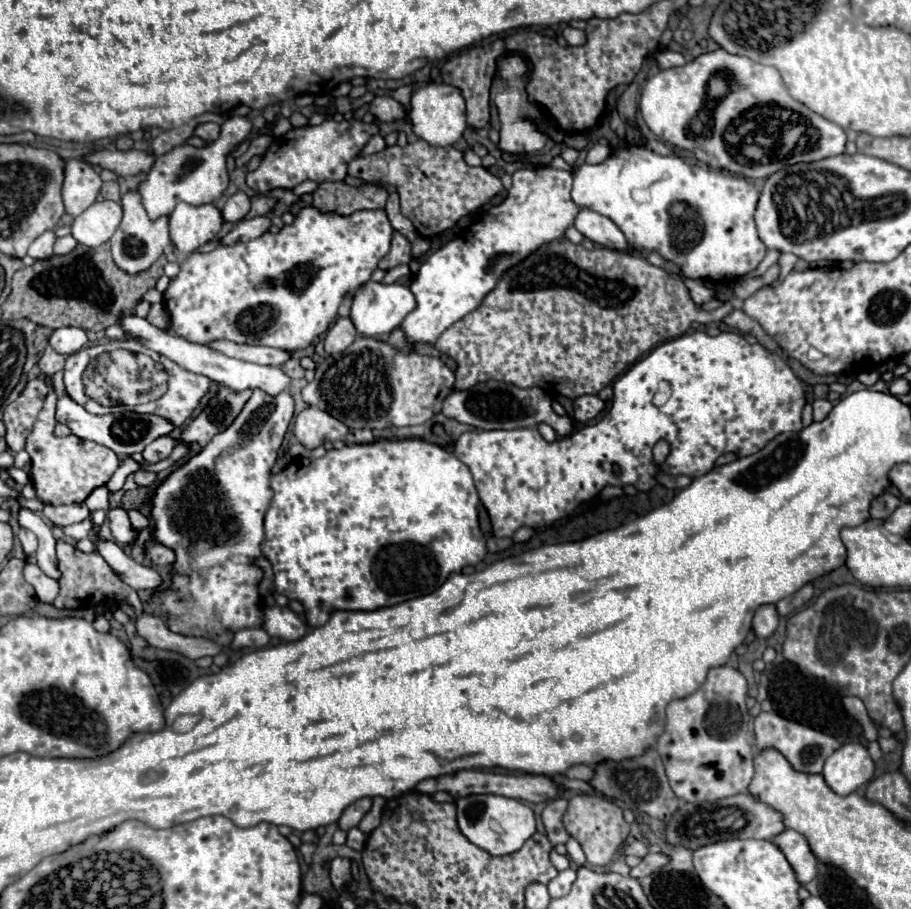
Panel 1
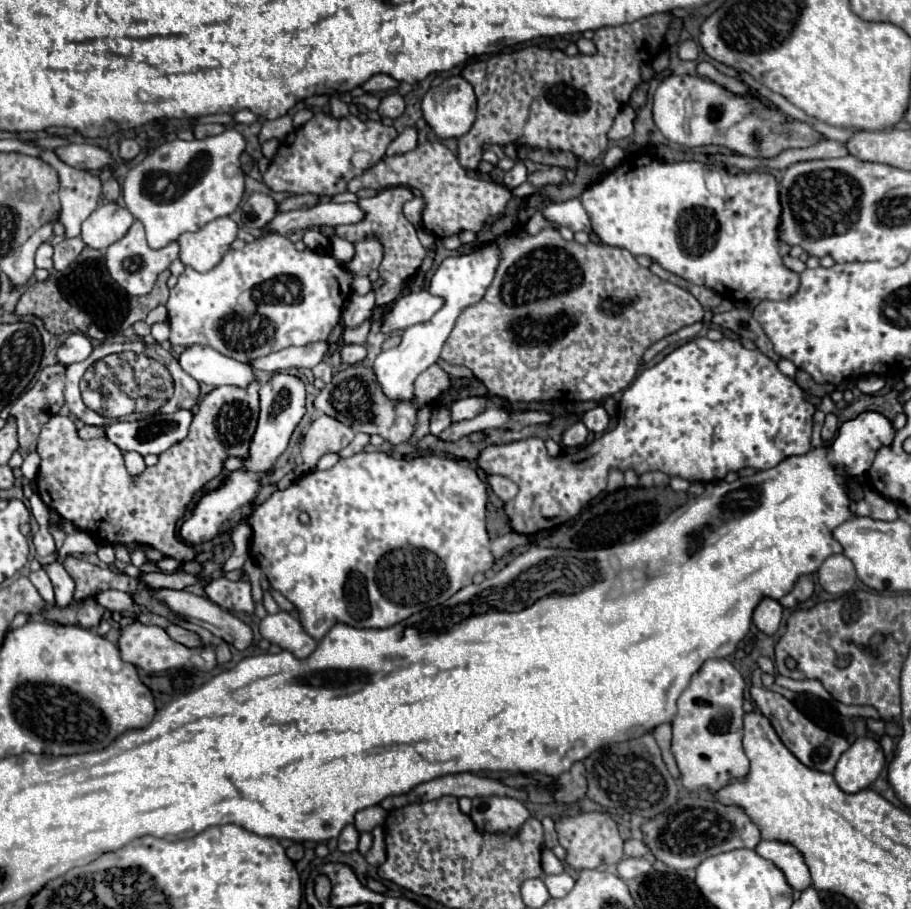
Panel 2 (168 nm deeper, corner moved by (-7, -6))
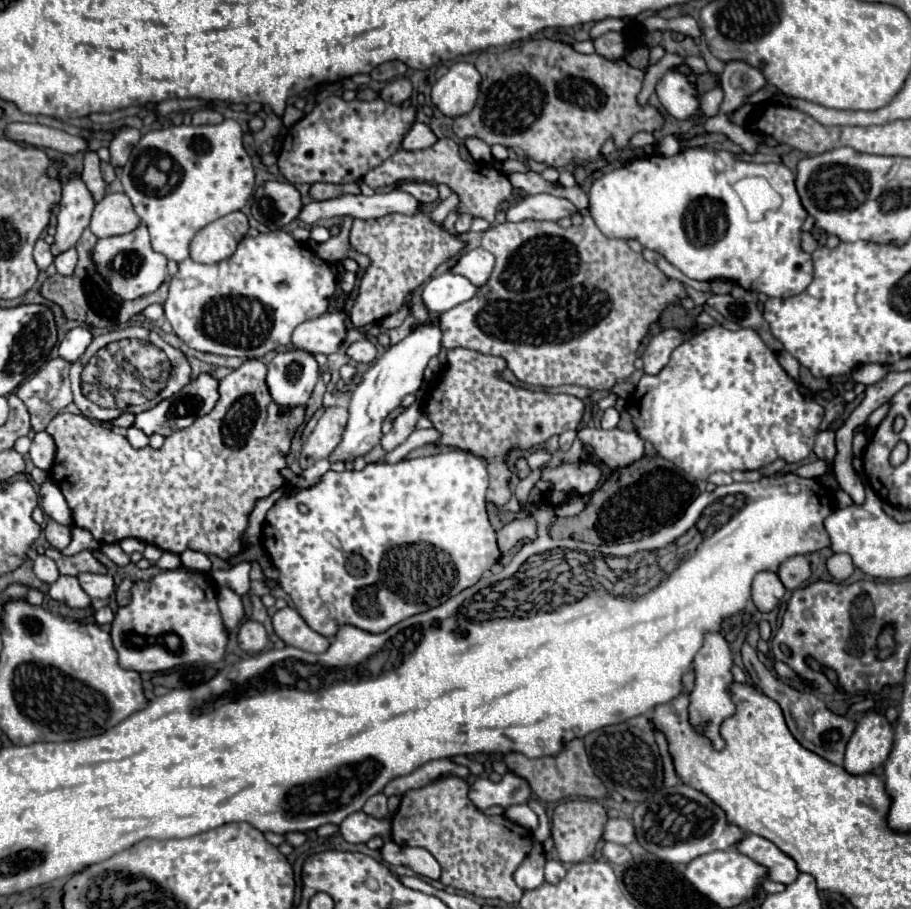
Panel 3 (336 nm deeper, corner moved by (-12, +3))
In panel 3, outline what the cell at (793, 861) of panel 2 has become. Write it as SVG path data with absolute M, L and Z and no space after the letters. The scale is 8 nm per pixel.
M746 834L740 842L734 844L734 848L768 870L764 880L788 884L788 882L794 882L800 874L796 870L796 864L792 862L792 858L788 858L772 842L768 842L766 838L760 838L756 834Z

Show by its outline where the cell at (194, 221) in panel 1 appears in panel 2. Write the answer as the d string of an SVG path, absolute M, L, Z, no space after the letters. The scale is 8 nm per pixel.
M219 217L201 227L195 233L183 233L179 237L179 259L195 271L209 271L225 255L233 239L237 237L237 223L229 217Z

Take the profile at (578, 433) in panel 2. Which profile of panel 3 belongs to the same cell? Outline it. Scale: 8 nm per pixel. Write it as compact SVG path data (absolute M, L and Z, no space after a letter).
M584 428L578 432L578 438L586 446L592 446L594 454L610 470L616 470L616 466L628 466L628 462L636 462L636 458L642 458L644 454L644 440L636 432L622 432L618 428Z

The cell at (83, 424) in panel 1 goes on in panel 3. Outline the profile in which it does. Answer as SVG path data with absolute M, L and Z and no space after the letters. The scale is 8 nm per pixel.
M200 374L198 378L192 378L180 392L178 396L172 396L172 398L166 398L166 400L160 400L154 408L142 412L136 416L136 422L134 426L144 430L146 436L152 436L154 432L162 434L162 436L168 436L180 428L188 428L196 422L196 418L200 416L206 416L212 412L212 408L216 406L220 394L218 394L218 380L212 376L212 374Z

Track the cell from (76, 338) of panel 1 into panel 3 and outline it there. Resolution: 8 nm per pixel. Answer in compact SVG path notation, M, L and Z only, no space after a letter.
M82 326L72 328L66 334L66 338L60 342L58 354L60 354L60 358L64 358L68 362L76 362L84 354L84 350L90 346L90 342L92 342L92 334L88 328L82 328Z

